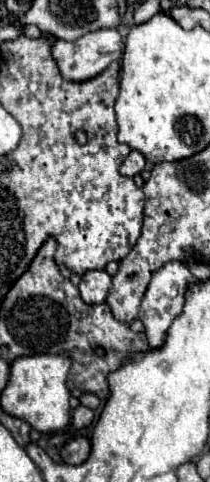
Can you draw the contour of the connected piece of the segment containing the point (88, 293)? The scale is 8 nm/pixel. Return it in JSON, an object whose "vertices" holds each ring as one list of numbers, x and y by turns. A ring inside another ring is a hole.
{"vertices":[[92,270,82,276,78,290,86,304,102,304,108,296,110,286,112,286,112,278,106,274,106,270]]}

